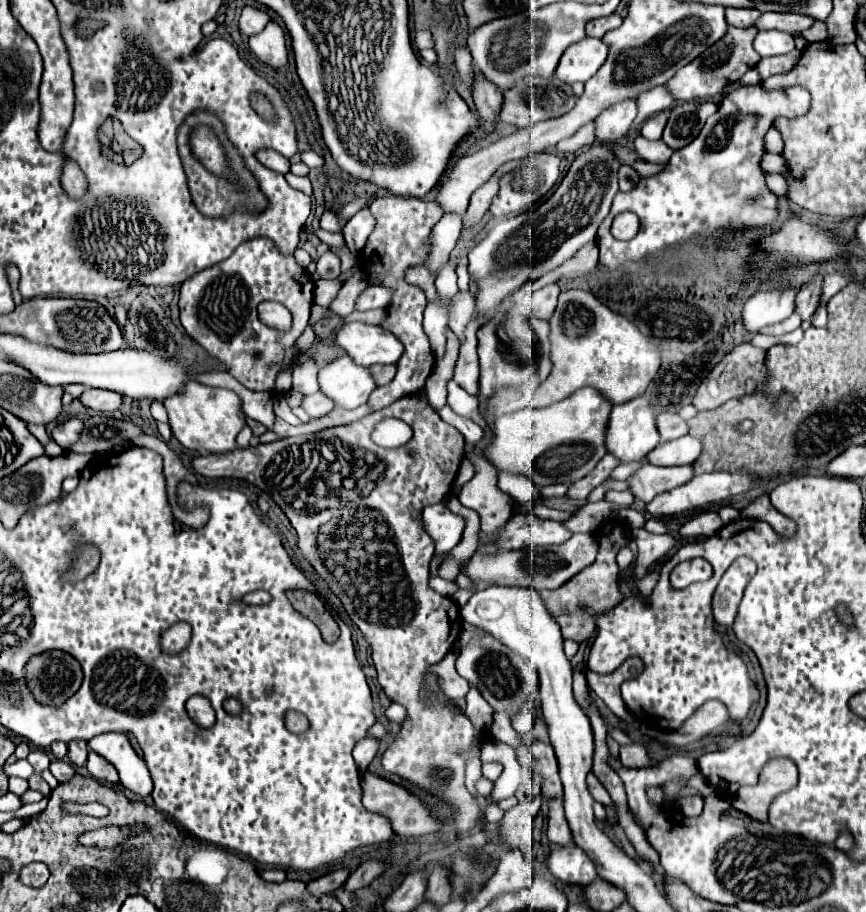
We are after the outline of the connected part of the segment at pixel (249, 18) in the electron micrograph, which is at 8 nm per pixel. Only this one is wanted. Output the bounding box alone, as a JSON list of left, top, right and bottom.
[240,7,270,37]

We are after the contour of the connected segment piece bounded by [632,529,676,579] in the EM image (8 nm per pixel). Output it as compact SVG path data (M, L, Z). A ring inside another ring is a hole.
M644 529L632 531L638 545L638 555L634 561L634 577L646 577L652 563L660 561L670 549L676 547L676 541L670 535L652 535Z

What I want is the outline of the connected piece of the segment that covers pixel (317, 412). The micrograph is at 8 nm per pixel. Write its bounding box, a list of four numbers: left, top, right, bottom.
[302,393,334,419]

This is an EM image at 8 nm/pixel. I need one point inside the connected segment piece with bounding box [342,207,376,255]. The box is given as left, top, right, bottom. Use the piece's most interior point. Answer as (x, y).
(356, 231)

